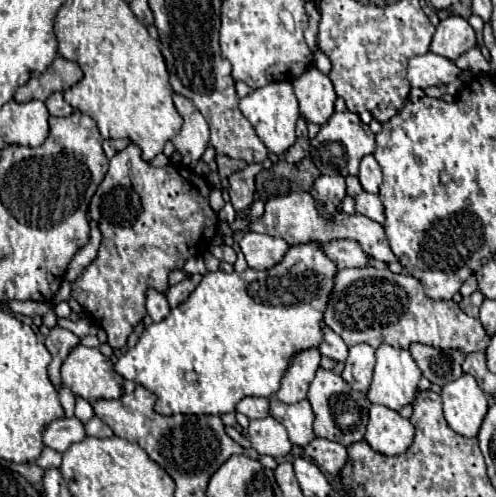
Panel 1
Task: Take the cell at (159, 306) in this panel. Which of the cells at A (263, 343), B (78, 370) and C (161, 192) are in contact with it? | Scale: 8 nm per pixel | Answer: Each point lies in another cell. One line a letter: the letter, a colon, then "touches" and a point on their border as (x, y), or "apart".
A: touches (162, 319)
B: apart
C: touches (145, 297)

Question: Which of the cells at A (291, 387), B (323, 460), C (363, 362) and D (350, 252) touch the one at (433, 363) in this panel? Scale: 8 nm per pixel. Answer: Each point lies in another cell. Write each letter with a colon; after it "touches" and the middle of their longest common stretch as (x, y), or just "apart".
A: apart
B: apart
C: apart
D: apart

